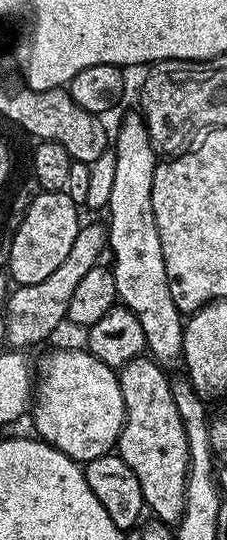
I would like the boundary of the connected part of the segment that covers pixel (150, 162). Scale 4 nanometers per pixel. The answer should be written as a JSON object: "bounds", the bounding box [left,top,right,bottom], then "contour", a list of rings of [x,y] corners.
{"bounds":[108,112,184,371],"contour":[[[141,112],[130,113],[118,125],[118,134],[112,137],[112,152],[116,159],[116,179],[112,179],[112,195],[108,206],[108,253],[114,256],[112,272],[118,301],[140,319],[140,328],[144,330],[144,339],[149,356],[163,369],[173,371],[183,364],[184,315],[172,303],[172,291],[168,291],[168,275],[164,271],[164,247],[160,247],[160,231],[156,231],[156,215],[152,215],[152,179],[156,167],[160,164],[159,154],[154,152],[145,116]]]}

